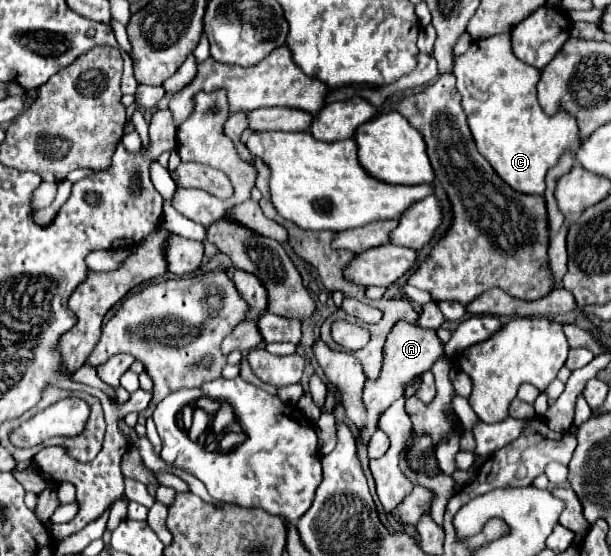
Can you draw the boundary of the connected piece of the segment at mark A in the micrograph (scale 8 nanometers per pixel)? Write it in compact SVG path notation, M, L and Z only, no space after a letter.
M398 320L398 324L390 330L390 336L384 344L384 362L382 362L382 372L378 380L366 380L362 402L366 406L366 428L360 428L360 444L368 444L370 436L378 430L378 420L394 400L404 398L406 384L410 384L412 378L424 374L436 358L442 356L442 342L438 340L434 330L424 330L416 324L406 324L406 320Z

